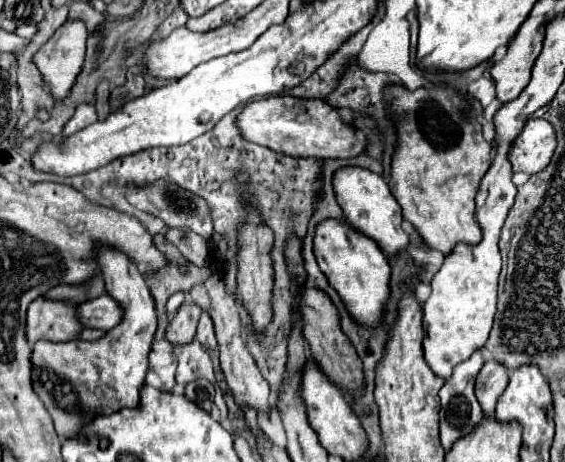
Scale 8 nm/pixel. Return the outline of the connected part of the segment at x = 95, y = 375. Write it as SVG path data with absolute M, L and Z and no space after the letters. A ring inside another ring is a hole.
M101 247L95 253L105 289L113 299L119 299L125 319L97 341L77 339L53 343L41 339L31 351L31 367L37 371L31 373L33 391L51 413L59 437L73 437L73 433L87 423L83 421L87 419L87 413L89 419L93 419L99 409L103 409L103 413L113 413L121 407L135 407L139 403L139 389L147 373L147 355L157 329L155 303L137 263L113 247ZM95 389L101 389L103 397L97 397Z

